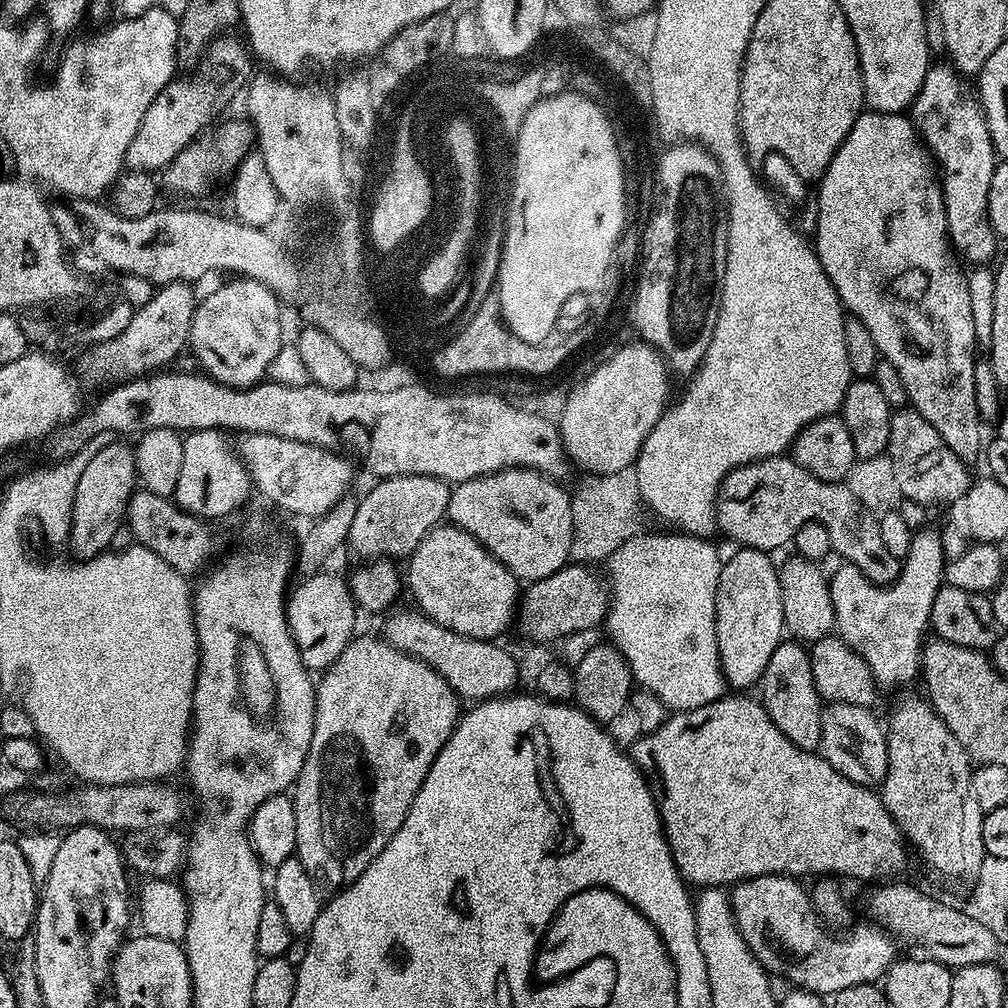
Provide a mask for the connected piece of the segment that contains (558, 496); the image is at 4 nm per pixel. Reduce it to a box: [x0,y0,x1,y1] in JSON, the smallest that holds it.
[446,468,572,582]

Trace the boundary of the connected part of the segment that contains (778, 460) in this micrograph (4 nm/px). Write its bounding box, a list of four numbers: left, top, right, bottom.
[715,455,902,584]

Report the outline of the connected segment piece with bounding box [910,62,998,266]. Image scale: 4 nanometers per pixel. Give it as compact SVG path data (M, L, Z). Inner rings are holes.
M943 62L943 64L933 63L928 69L926 78L922 82L922 90L918 94L918 98L910 109L910 119L913 124L916 125L919 135L922 137L923 143L926 145L927 151L930 153L931 159L934 161L935 167L938 169L938 176L941 189L944 193L944 209L946 210L946 222L948 223L948 239L955 251L959 253L965 261L969 260L969 265L972 266L984 266L989 263L988 259L996 252L996 243L998 243L998 237L994 229L991 228L991 224L988 221L987 216L987 194L990 190L990 180L994 175L994 170L998 163L998 157L996 154L996 148L992 144L992 139L990 138L990 130L986 126L986 118L984 117L984 112L980 108L979 99L975 95L972 96L967 92L966 89L960 85L962 82L962 76L960 73L956 72L952 65L948 62Z

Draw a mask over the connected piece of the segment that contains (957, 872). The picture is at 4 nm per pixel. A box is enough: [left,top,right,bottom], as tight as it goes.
[878,695,986,881]

